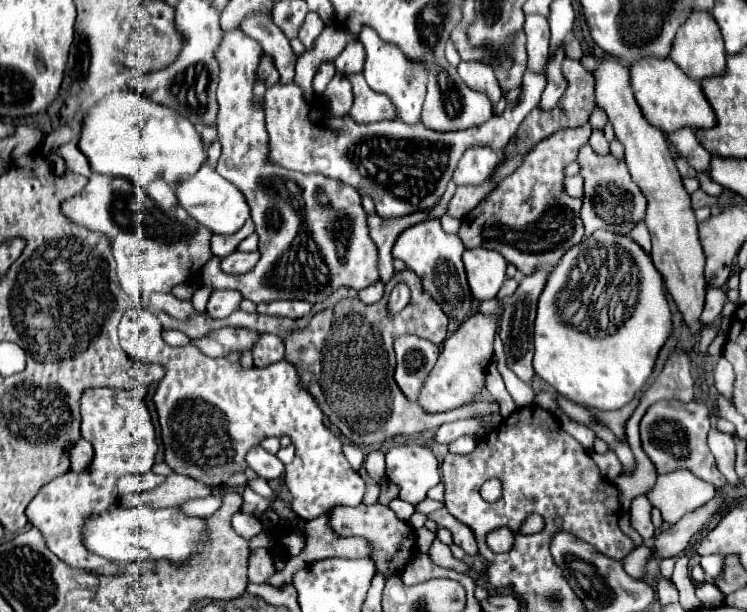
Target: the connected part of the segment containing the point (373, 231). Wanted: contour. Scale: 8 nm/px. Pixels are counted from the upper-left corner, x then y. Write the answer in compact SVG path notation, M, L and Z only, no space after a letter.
M421 210L421 214L407 214L405 218L381 218L377 212L367 214L369 234L371 234L371 238L373 238L373 242L377 244L377 250L379 250L379 270L381 270L383 282L389 282L395 274L393 258L391 258L393 242L397 240L397 236L405 228L425 220L427 216L429 216L429 210Z

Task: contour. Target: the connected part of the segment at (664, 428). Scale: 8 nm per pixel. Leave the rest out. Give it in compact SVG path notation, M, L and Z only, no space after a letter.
M661 400L649 406L641 420L641 442L643 450L657 468L657 474L665 474L677 468L689 468L699 478L709 480L715 488L727 484L725 476L717 470L715 458L707 446L707 432L711 428L709 408L699 402L679 402L679 400Z

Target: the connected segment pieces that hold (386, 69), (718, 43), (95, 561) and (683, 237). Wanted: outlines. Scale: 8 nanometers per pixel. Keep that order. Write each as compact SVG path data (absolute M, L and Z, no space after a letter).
M365 28L361 32L359 40L363 42L365 52L367 52L365 70L363 70L363 76L365 76L367 84L375 92L383 92L393 100L397 112L401 114L399 118L403 122L419 122L419 112L421 112L421 104L423 104L423 98L425 98L425 78L427 78L425 68L421 64L409 62L397 46L383 42L371 28Z
M693 10L689 22L683 22L681 30L677 30L677 38L673 40L673 50L671 50L669 58L693 80L721 74L725 70L725 46L723 46L719 26L713 20L711 12Z
M135 386L135 388L131 388L131 390L115 390L115 388L89 388L89 390L85 390L85 392L83 392L83 398L81 398L81 434L83 434L83 436L85 436L85 440L89 440L89 442L91 442L91 444L93 444L93 450L95 450L95 456L93 456L93 462L91 462L91 472L89 472L89 474L77 474L77 472L67 472L67 474L63 474L63 476L57 476L57 478L55 478L55 480L53 480L53 482L49 482L49 484L45 484L45 486L43 486L43 488L41 488L41 490L39 490L39 492L37 492L37 496L35 496L35 498L33 498L33 500L31 500L31 504L29 504L29 508L27 508L27 514L29 514L29 522L31 522L31 524L33 524L33 526L37 526L37 528L39 528L39 530L41 530L41 532L43 532L43 538L45 538L45 542L47 542L47 546L49 546L49 550L51 550L51 552L55 552L55 554L57 554L57 556L59 556L59 558L61 558L61 560L63 560L63 562L67 562L67 564L69 564L69 566L73 566L73 568L83 568L83 570L91 570L91 572L99 572L99 574L115 574L115 572L117 572L117 570L119 570L119 568L121 568L121 566L115 566L115 564L117 564L117 562L111 562L111 560L105 560L105 558L101 558L101 556L97 556L97 554L91 554L91 552L87 552L87 550L85 550L85 548L83 548L83 544L81 544L81 524L83 524L83 518L85 518L85 516L87 516L87 514L97 514L97 512L105 512L105 510L111 510L111 508L117 508L117 507L118 507L118 506L121 506L121 507L128 507L128 508L132 508L132 507L130 507L130 506L127 506L127 505L121 505L121 504L119 504L119 505L117 505L117 506L116 506L116 507L115 507L115 504L117 504L117 502L115 502L115 500L117 500L117 494L115 494L115 492L113 492L113 488L115 488L115 482L117 482L117 480L119 480L119 476L123 476L123 474L147 474L147 472L151 472L151 468L153 468L153 464L155 464L155 454L157 454L157 442L155 442L155 430L153 430L153 424L151 424L151 414L149 414L149 408L147 408L147 386Z
M607 56L597 64L593 78L595 78L595 102L601 110L605 110L617 140L625 148L625 164L629 168L629 174L633 176L633 182L641 188L641 192L647 198L645 226L653 240L651 260L655 268L661 272L663 282L669 294L673 296L675 304L679 306L685 324L691 328L691 332L697 332L701 328L699 314L703 310L707 286L703 278L705 256L701 250L701 242L697 238L697 220L691 208L691 196L683 186L683 180L677 172L675 160L669 152L663 132L645 120L641 108L633 98L633 92L629 88L627 66L623 66L615 56Z

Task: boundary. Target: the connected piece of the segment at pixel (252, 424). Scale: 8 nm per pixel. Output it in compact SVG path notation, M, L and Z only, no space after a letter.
M135 308L135 310L127 310L119 322L119 340L121 340L121 348L137 362L159 362L167 368L167 374L165 378L159 382L159 388L153 396L153 402L155 402L155 408L157 408L157 414L159 414L159 424L161 424L161 438L163 438L163 444L165 444L165 462L169 464L169 468L177 474L185 474L189 478L197 478L199 482L209 482L209 486L213 488L225 488L227 486L227 480L239 472L245 472L247 468L247 462L245 462L245 454L253 448L253 446L259 446L265 438L271 438L271 436L289 436L291 441L296 446L295 459L292 463L285 466L285 485L291 492L291 510L303 518L303 520L313 520L317 516L323 516L327 514L331 508L339 506L339 504L345 504L345 506L357 506L361 504L361 498L365 494L365 480L351 468L351 464L345 460L343 452L341 452L341 446L343 442L331 432L331 428L325 424L325 416L321 412L321 408L317 406L315 398L305 390L305 386L301 386L301 374L297 374L295 366L291 362L275 362L271 364L269 368L251 368L251 370L241 370L235 366L237 362L237 354L229 354L225 358L209 358L205 354L201 354L201 350L197 350L197 346L189 344L185 348L171 348L163 342L161 334L159 334L159 320L155 314L151 314L149 310L143 310L143 308Z

